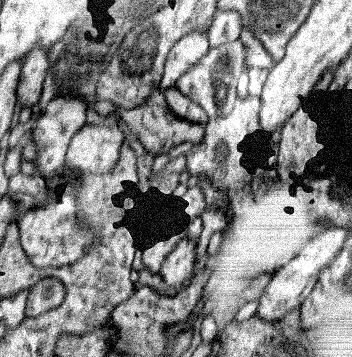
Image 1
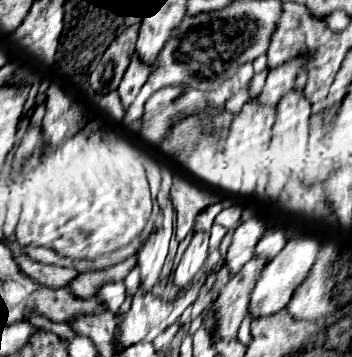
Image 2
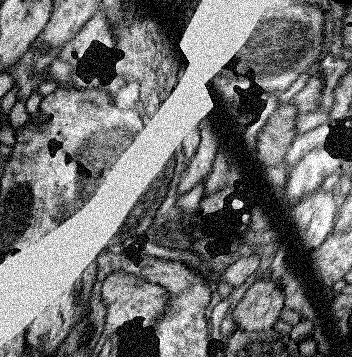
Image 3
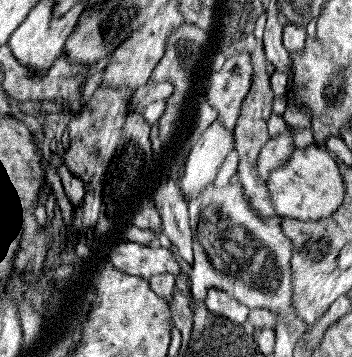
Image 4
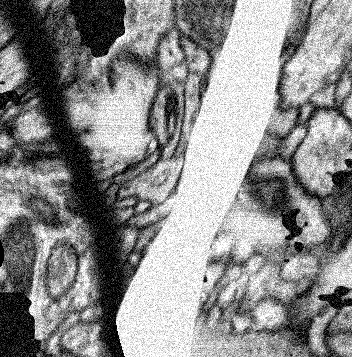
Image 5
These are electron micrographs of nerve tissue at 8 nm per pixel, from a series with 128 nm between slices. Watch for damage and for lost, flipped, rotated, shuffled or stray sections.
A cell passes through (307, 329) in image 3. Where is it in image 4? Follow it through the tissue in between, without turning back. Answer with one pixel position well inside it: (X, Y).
(266, 339)

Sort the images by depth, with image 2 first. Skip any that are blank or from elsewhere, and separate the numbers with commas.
2, 1, 5, 3, 4

